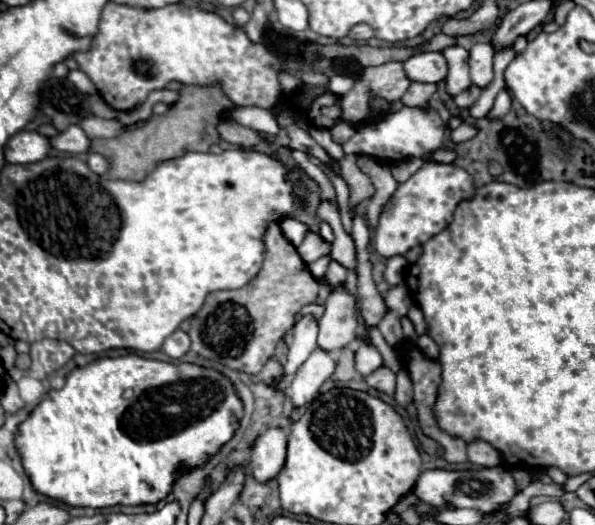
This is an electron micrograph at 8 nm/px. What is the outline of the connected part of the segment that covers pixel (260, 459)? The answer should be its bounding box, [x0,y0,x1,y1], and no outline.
[250,428,286,482]

